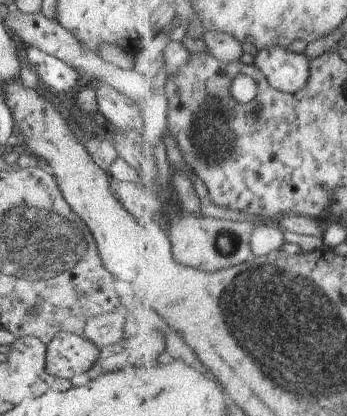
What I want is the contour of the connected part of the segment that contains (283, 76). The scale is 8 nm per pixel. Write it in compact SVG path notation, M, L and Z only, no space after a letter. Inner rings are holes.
M281 44L257 51L253 64L266 74L272 87L289 94L298 93L310 82L311 65L307 56L293 53Z

